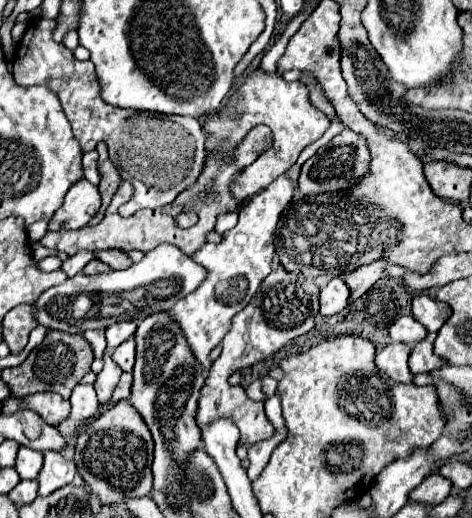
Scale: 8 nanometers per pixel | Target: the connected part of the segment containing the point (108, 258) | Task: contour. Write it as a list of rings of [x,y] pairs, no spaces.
[[[96,250],[94,256],[108,264],[112,270],[124,270],[132,266],[132,260],[124,250]]]

